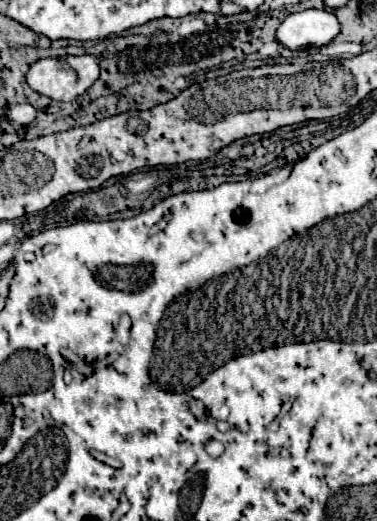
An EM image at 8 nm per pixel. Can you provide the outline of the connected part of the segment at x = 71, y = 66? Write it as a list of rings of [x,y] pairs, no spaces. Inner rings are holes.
[[[93,56],[43,58],[31,64],[25,78],[35,92],[51,100],[73,102],[99,78],[99,64]]]

